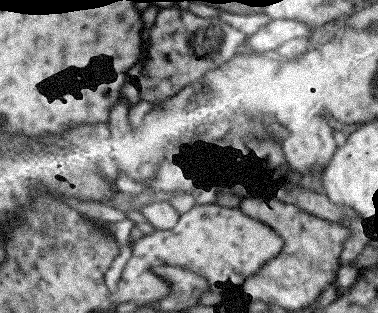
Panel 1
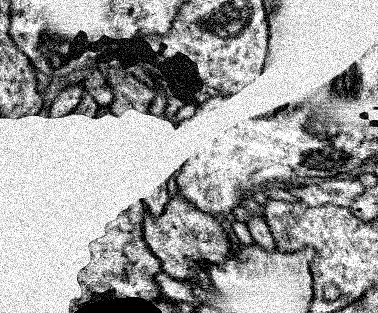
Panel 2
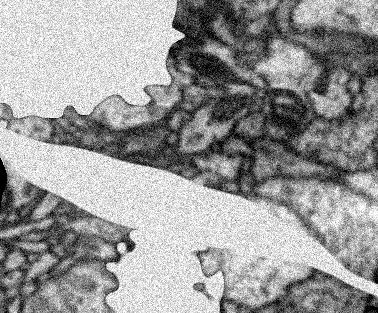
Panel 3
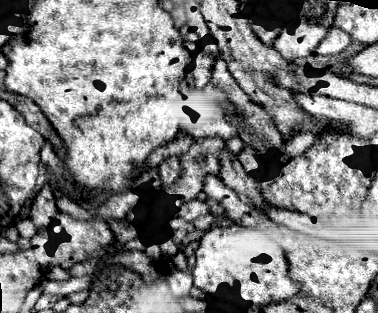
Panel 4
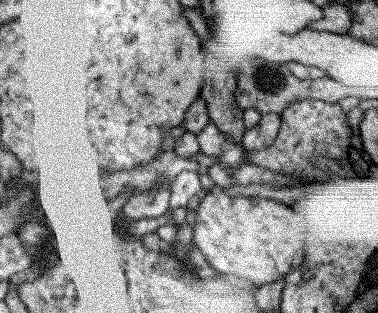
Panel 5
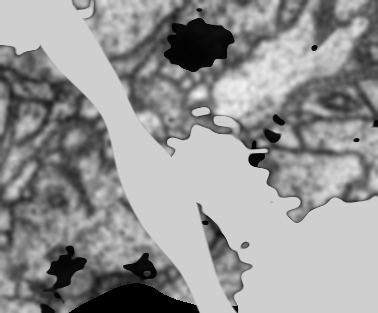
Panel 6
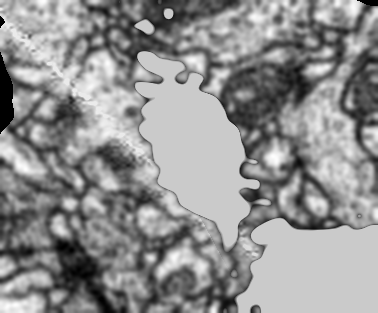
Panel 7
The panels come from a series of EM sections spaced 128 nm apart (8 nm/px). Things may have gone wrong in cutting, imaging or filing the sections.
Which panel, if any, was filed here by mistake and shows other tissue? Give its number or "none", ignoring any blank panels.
7

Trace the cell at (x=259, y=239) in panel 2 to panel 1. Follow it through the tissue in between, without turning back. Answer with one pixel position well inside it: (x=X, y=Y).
(x=160, y=214)

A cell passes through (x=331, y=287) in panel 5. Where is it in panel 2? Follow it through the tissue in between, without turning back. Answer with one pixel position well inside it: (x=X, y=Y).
(x=353, y=257)

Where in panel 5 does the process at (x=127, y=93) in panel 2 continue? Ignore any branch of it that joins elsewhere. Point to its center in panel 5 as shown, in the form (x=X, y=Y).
(x=262, y=136)

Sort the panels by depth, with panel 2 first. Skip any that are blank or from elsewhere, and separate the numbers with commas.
2, 6, 1, 3, 4, 5

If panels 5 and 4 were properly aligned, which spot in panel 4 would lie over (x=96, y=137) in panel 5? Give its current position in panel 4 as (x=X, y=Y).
(x=94, y=175)

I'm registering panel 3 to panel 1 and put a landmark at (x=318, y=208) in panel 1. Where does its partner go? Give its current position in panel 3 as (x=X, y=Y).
(x=364, y=180)

